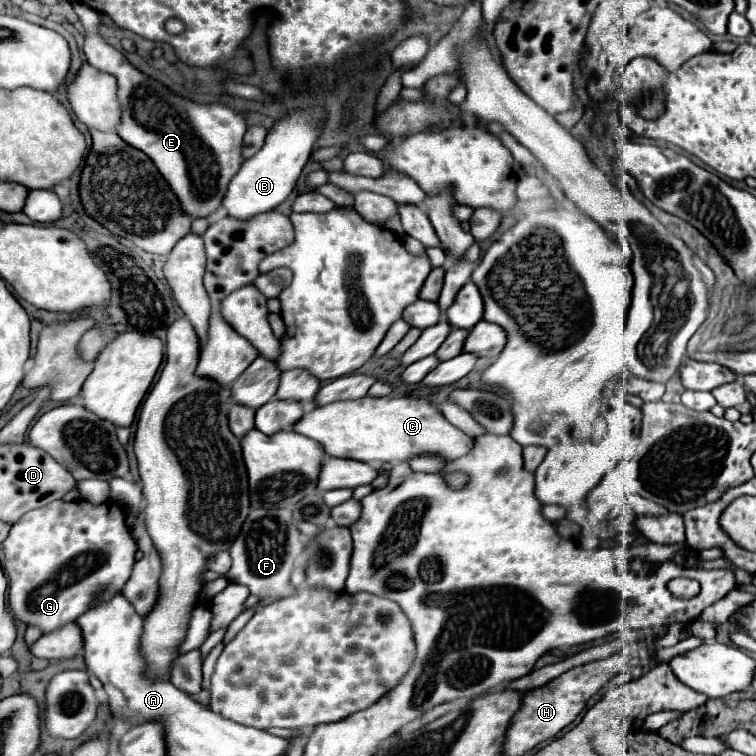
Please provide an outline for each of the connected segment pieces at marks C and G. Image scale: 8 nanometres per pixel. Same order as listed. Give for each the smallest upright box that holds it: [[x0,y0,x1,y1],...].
[[291,397,473,463],[3,499,137,633]]

